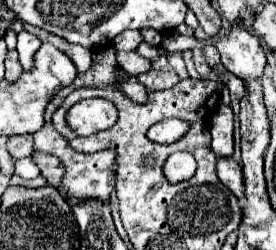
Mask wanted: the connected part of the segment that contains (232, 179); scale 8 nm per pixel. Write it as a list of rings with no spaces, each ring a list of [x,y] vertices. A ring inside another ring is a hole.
[[[218,159],[216,171],[218,171],[218,179],[238,197],[240,203],[244,203],[244,175],[242,175],[242,167],[234,159]]]

